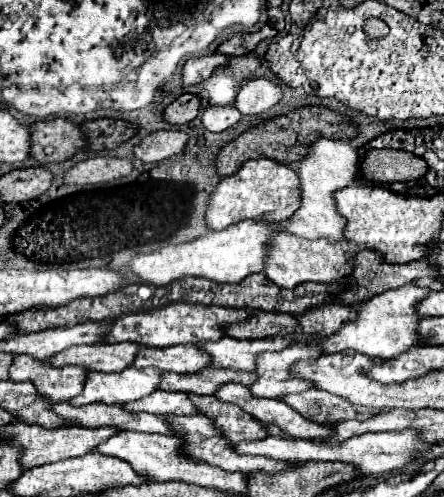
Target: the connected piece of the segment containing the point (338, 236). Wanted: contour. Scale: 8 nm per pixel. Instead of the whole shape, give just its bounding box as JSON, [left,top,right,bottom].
[284,123,388,243]

